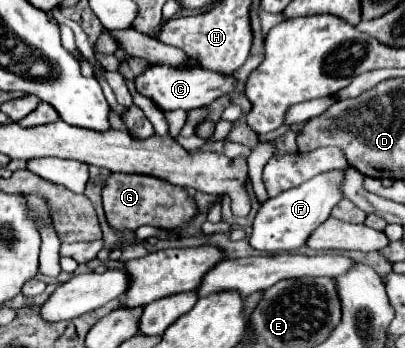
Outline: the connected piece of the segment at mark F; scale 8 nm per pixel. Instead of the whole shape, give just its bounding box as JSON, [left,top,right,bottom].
[250,172,342,254]

